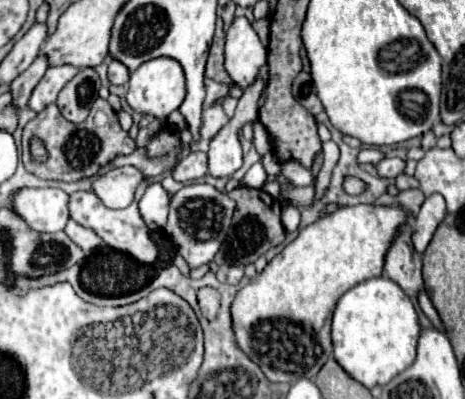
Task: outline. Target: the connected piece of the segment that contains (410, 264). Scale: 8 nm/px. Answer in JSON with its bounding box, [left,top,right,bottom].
[385,225,423,301]

